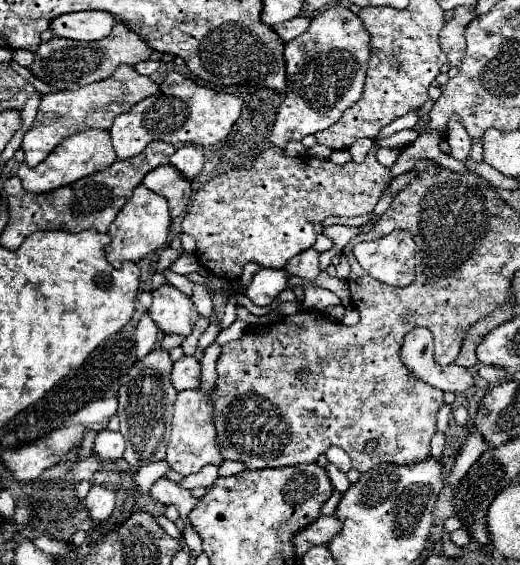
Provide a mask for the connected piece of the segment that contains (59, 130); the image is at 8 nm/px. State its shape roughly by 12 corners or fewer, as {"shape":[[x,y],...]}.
{"shape":[[129,65],[41,97],[21,149],[37,167],[63,139],[113,125],[159,85]]}

